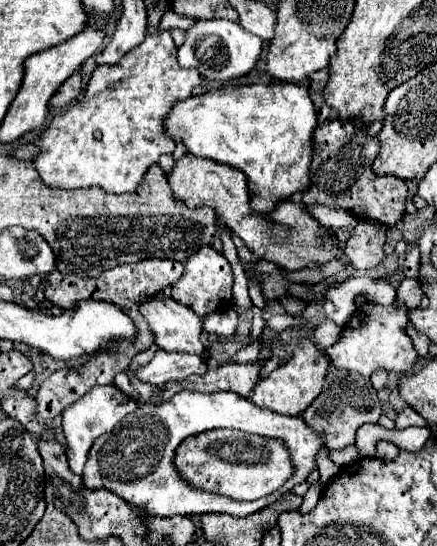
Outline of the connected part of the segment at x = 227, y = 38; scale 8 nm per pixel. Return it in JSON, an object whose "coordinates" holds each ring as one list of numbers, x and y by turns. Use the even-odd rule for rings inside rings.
{"coordinates":[[196,20,192,28,186,30,186,40,178,48,178,64,182,68,196,68,208,80,228,82,236,76,248,74,262,50,262,38,242,30,238,22,230,20]]}

